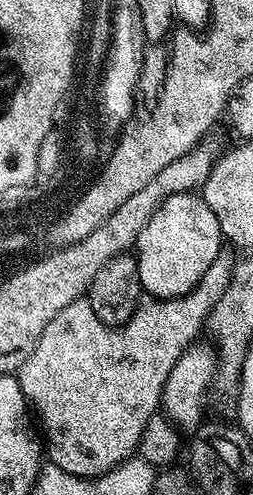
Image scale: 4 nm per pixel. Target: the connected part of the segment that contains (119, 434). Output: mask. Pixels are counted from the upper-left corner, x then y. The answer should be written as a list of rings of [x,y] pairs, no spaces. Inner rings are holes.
[[[228,251],[220,252],[214,259],[214,263],[210,263],[210,267],[206,267],[206,275],[202,275],[202,279],[198,279],[198,283],[186,295],[182,295],[181,297],[161,297],[159,299],[141,300],[133,311],[132,317],[129,318],[124,325],[104,325],[102,321],[94,315],[90,303],[86,299],[70,303],[70,307],[62,307],[62,311],[58,311],[58,315],[54,315],[54,319],[50,319],[50,324],[47,325],[46,331],[42,331],[42,335],[38,339],[36,346],[21,360],[18,370],[18,380],[21,391],[24,392],[25,397],[28,399],[29,406],[34,410],[35,416],[42,426],[42,433],[46,441],[46,436],[48,436],[49,445],[47,441],[46,457],[51,464],[62,467],[62,471],[66,471],[75,477],[95,479],[101,477],[103,473],[111,471],[115,465],[120,465],[122,462],[127,461],[129,457],[137,452],[140,444],[140,436],[142,435],[142,427],[146,427],[148,420],[161,408],[160,396],[164,390],[166,375],[170,375],[170,367],[174,367],[174,363],[178,363],[178,359],[188,350],[189,345],[193,344],[193,342],[201,336],[208,316],[212,313],[212,308],[218,303],[218,299],[222,299],[222,295],[226,295],[226,287],[230,287],[230,279],[232,278],[232,272],[234,271],[236,262],[237,258],[235,256],[231,257]]]

